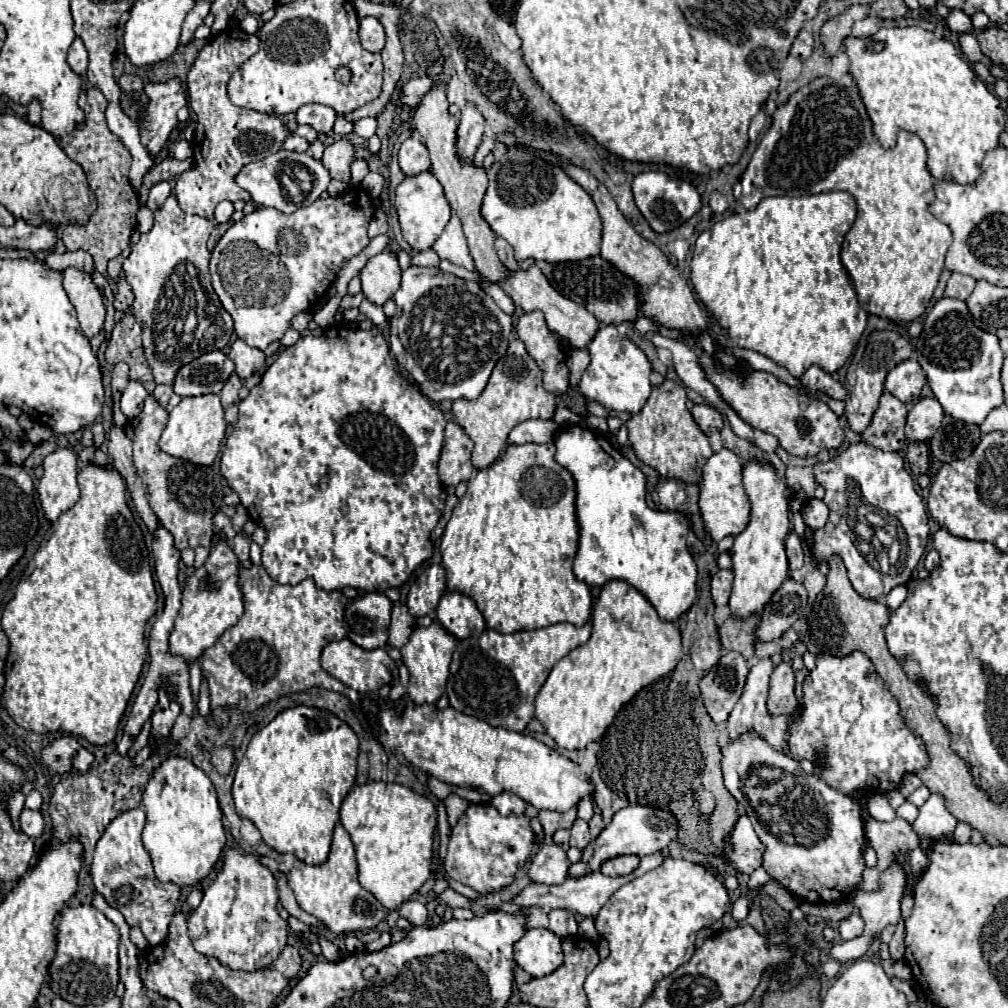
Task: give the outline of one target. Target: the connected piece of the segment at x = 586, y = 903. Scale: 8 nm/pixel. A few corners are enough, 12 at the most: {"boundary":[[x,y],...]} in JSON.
{"boundary":[[665,853],[641,857],[635,871],[593,871],[561,885],[531,883],[517,907],[567,909],[597,917],[621,885],[659,867]]}

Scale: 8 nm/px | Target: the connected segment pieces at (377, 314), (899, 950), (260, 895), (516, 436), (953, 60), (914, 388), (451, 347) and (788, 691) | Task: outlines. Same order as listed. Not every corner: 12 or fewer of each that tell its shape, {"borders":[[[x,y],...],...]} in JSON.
{"borders":[[[361,303],[361,313],[373,321],[379,331],[385,329],[387,317],[381,307],[369,303]],[[896,931],[888,944],[892,959],[904,958],[905,931]],[[225,851],[187,919],[195,951],[271,967],[287,945],[275,877]],[[551,419],[519,423],[509,433],[509,445],[549,443],[559,425]],[[921,27],[845,37],[889,149],[919,135],[935,179],[975,183],[1001,101]],[[907,359],[887,373],[885,389],[903,403],[917,401],[925,371]],[[409,267],[389,347],[435,403],[475,399],[511,317],[477,285]],[[781,661],[771,675],[769,713],[797,709],[795,671]]]}

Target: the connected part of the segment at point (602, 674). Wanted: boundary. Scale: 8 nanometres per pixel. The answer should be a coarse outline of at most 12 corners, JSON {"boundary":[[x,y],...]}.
{"boundary":[[625,581],[535,697],[561,749],[599,741],[681,657],[677,625]]}

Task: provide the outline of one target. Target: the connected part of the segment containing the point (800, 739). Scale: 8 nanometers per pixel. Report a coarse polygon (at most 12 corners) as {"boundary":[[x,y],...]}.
{"boundary":[[859,651],[817,655],[789,727],[843,793],[929,763]]}

